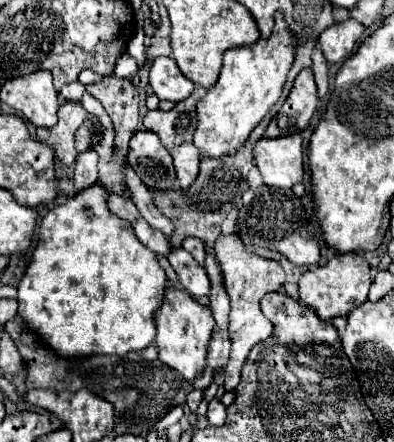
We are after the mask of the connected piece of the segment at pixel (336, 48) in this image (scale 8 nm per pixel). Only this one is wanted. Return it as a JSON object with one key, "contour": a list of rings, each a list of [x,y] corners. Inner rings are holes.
{"contour":[[[344,20],[344,22],[338,22],[338,24],[332,24],[328,26],[320,38],[318,38],[318,44],[324,52],[324,58],[334,64],[334,62],[340,62],[340,60],[346,60],[352,56],[354,48],[358,46],[358,42],[362,40],[362,34],[364,34],[364,26],[356,20]]]}

